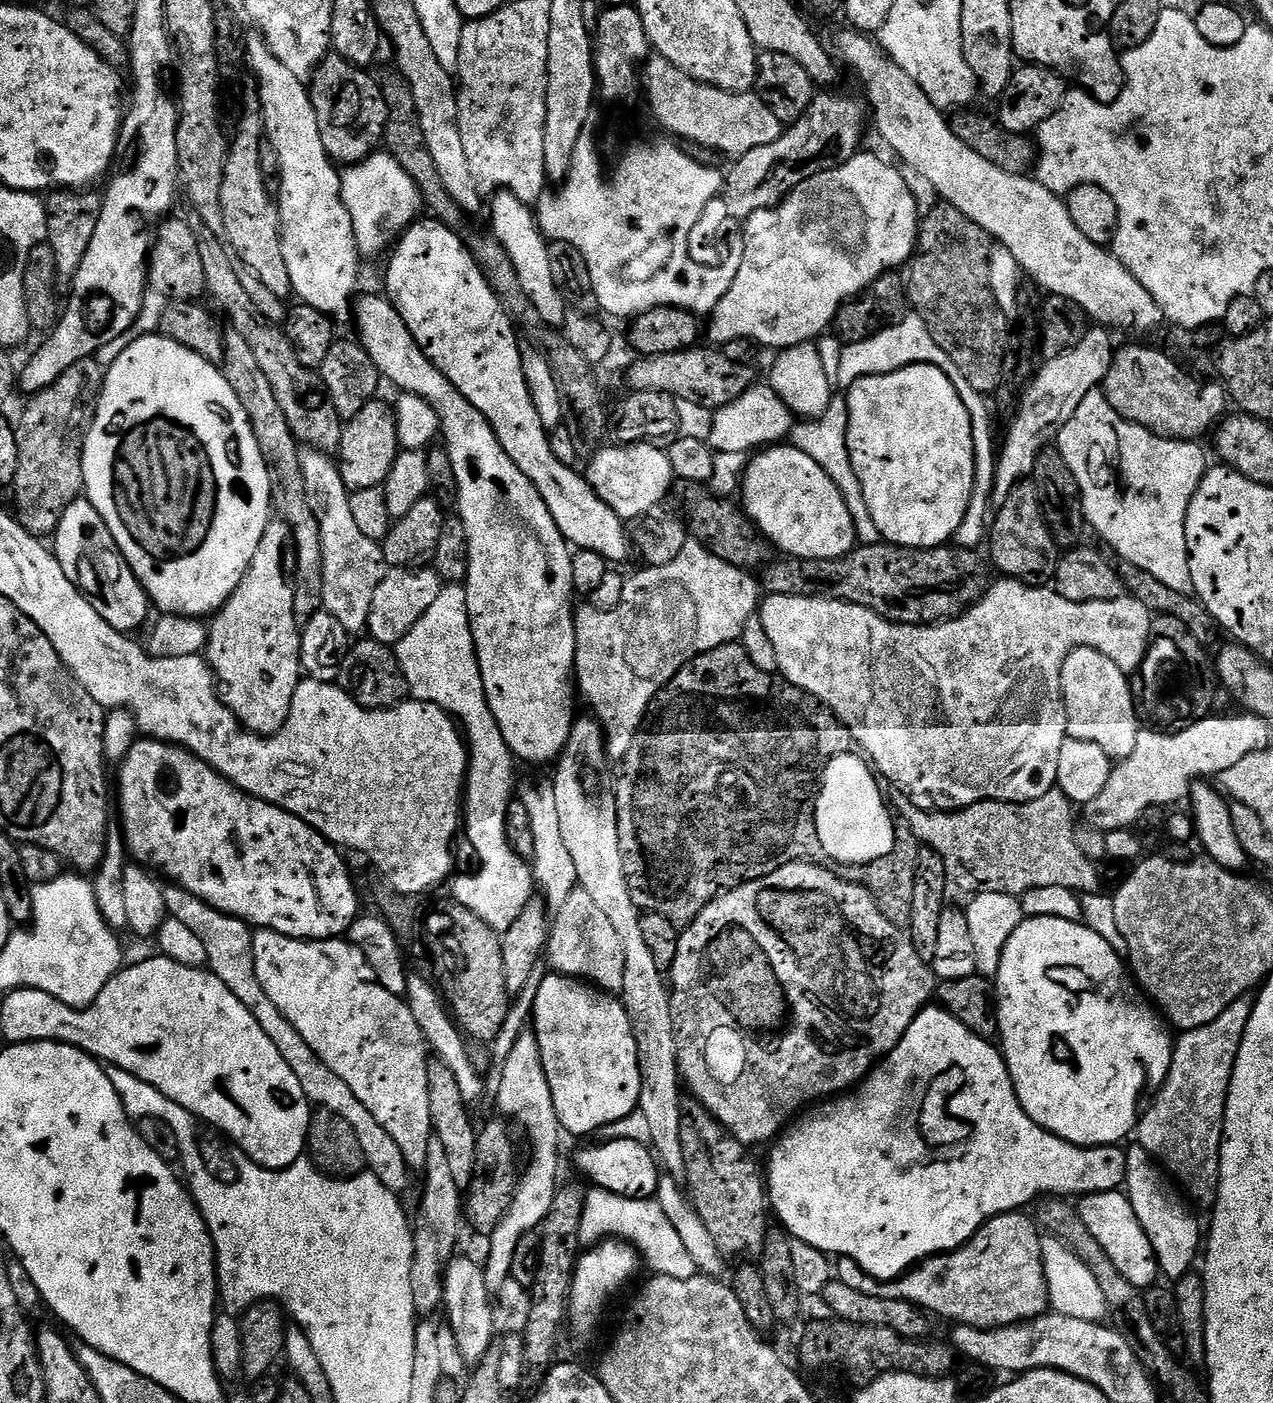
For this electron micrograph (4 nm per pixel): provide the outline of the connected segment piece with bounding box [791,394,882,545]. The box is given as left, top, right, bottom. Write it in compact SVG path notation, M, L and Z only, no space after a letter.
M833 395L826 414L822 414L816 420L797 423L797 428L792 432L791 443L802 449L838 486L842 498L846 502L846 510L854 518L854 530L856 539L861 545L881 543L882 537L878 526L874 526L874 518L870 518L870 510L866 506L866 498L862 498L862 482L858 482L858 474L854 474L854 466L850 462L850 450L848 449L848 401L843 395Z

